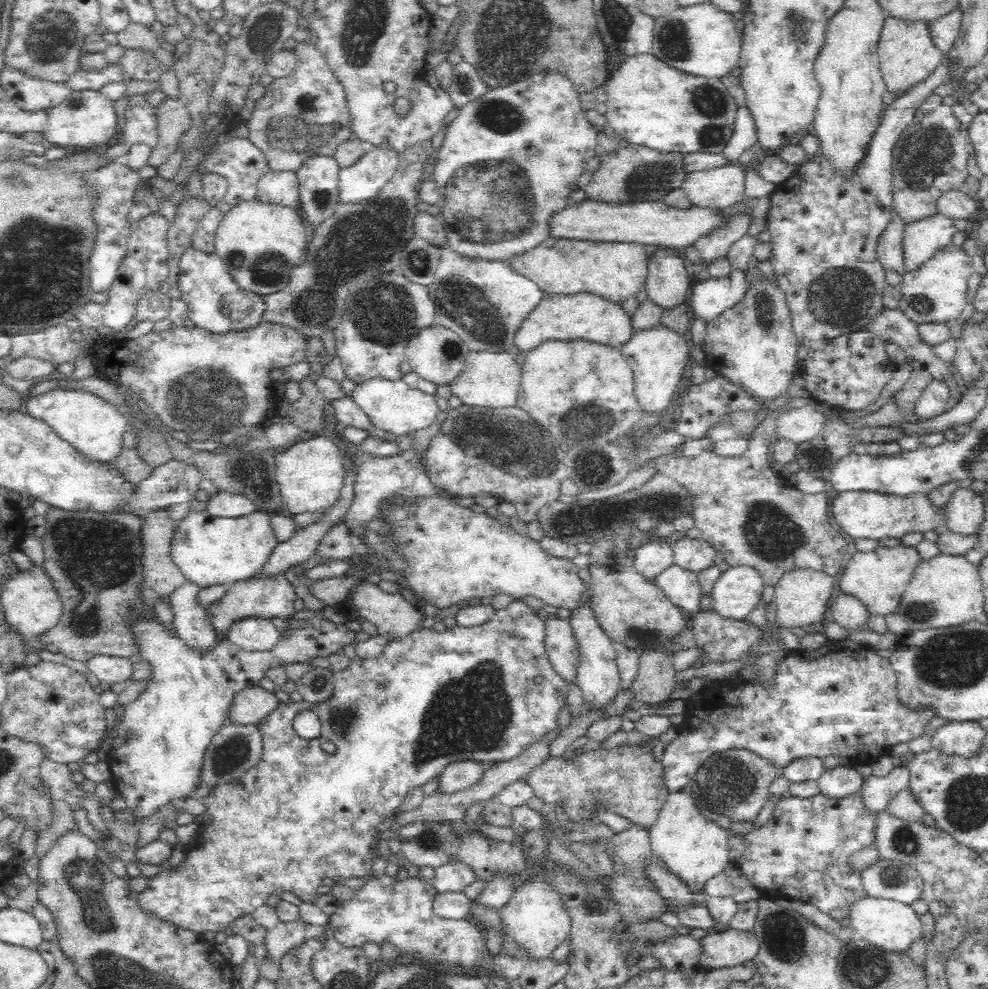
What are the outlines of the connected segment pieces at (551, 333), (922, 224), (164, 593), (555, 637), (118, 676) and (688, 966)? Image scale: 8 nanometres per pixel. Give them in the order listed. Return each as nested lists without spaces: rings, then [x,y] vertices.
[[[577,292],[572,294],[546,294],[520,326],[515,346],[520,352],[530,352],[547,341],[568,339],[592,340],[614,348],[625,344],[634,332],[632,317],[620,301],[604,298],[598,293]]]
[[[937,213],[916,222],[905,223],[902,236],[904,273],[918,270],[936,252],[952,244],[953,235],[957,232],[953,221]]]
[[[166,509],[153,510],[140,517],[144,519],[145,584],[158,596],[168,600],[185,583],[184,573],[171,555],[174,519]]]
[[[549,614],[544,624],[548,660],[568,683],[576,681],[579,652],[569,622],[562,620],[558,614]]]
[[[106,655],[93,656],[87,663],[87,668],[96,675],[100,682],[116,684],[130,682],[134,674],[134,658],[120,658]]]
[[[684,934],[660,942],[660,944],[644,944],[650,954],[658,959],[664,969],[673,972],[688,971],[700,966],[700,956],[704,954],[702,941]]]

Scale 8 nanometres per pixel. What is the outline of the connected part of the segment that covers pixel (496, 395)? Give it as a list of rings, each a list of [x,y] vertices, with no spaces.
[[[474,351],[465,360],[459,375],[450,383],[452,394],[457,396],[462,404],[481,409],[510,408],[517,406],[518,391],[521,382],[521,365],[516,363],[514,356],[508,353],[492,353],[487,351]]]

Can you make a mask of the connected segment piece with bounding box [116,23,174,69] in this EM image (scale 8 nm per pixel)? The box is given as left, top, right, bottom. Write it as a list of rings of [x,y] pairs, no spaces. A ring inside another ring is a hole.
[[[130,23],[124,30],[116,33],[118,45],[125,49],[146,49],[155,53],[156,58],[163,65],[172,69],[174,59],[172,54],[163,52],[164,48],[160,47],[158,38],[154,31],[139,24]]]

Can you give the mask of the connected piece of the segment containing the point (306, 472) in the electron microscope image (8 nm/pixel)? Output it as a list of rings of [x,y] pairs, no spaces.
[[[306,435],[304,440],[281,447],[275,456],[276,481],[290,514],[321,511],[339,499],[347,476],[347,459],[339,445],[328,436]]]

